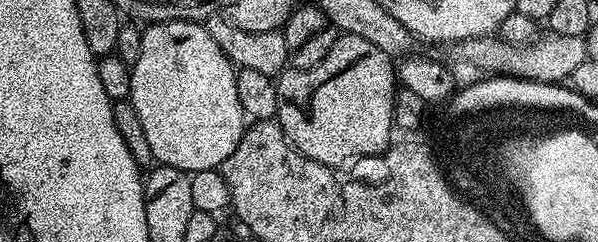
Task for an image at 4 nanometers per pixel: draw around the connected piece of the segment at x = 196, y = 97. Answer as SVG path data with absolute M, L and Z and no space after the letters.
M170 19L164 23L151 23L148 28L143 31L141 57L137 57L131 67L129 98L145 129L154 162L188 173L222 168L225 157L229 157L229 153L237 149L237 141L241 141L245 126L241 101L237 101L236 68L225 57L221 45L217 45L217 41L209 37L202 22Z

